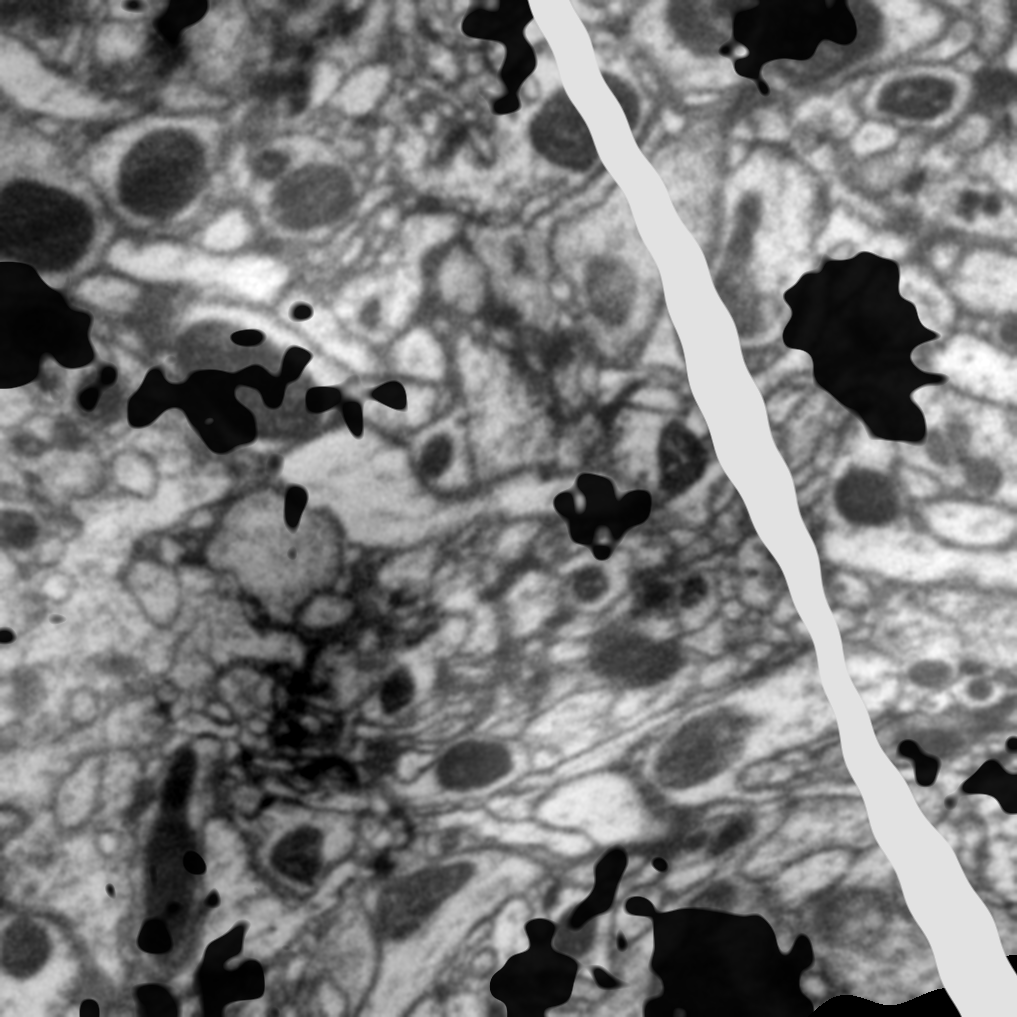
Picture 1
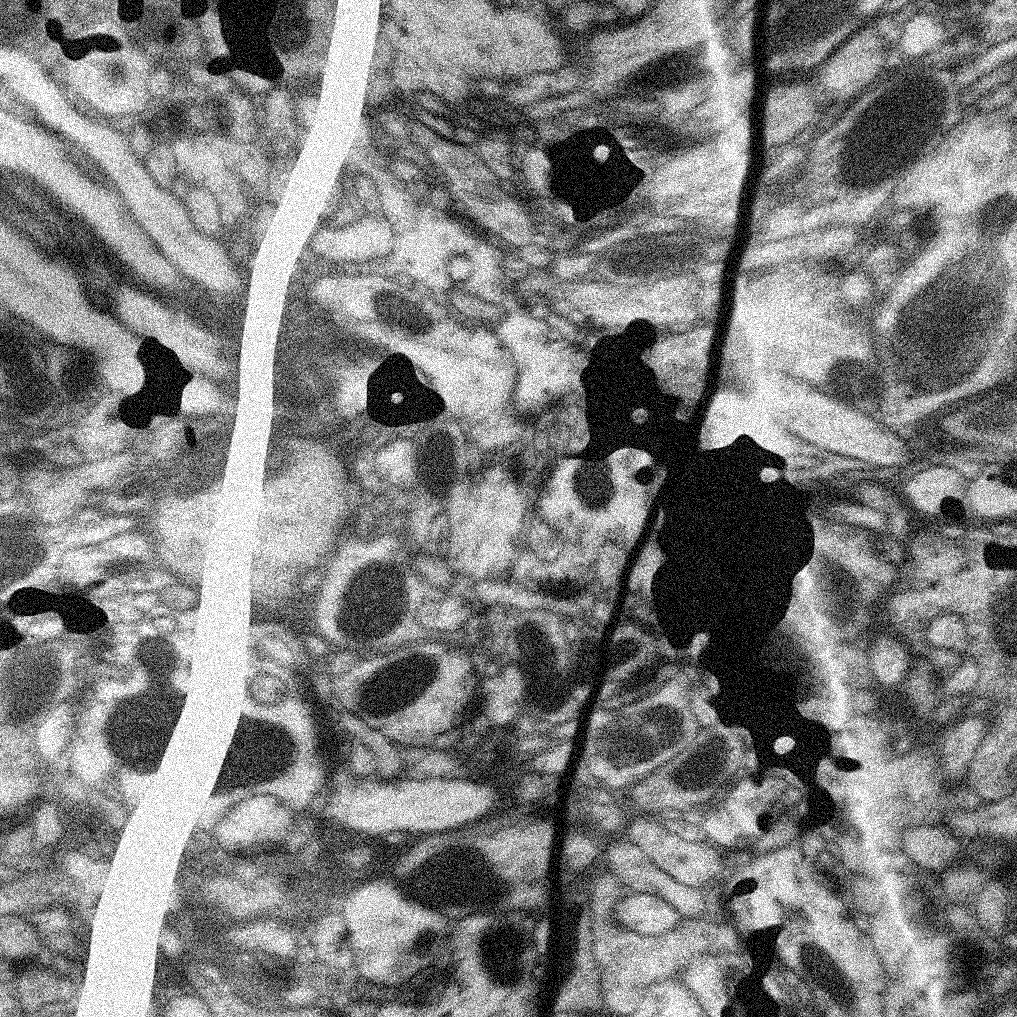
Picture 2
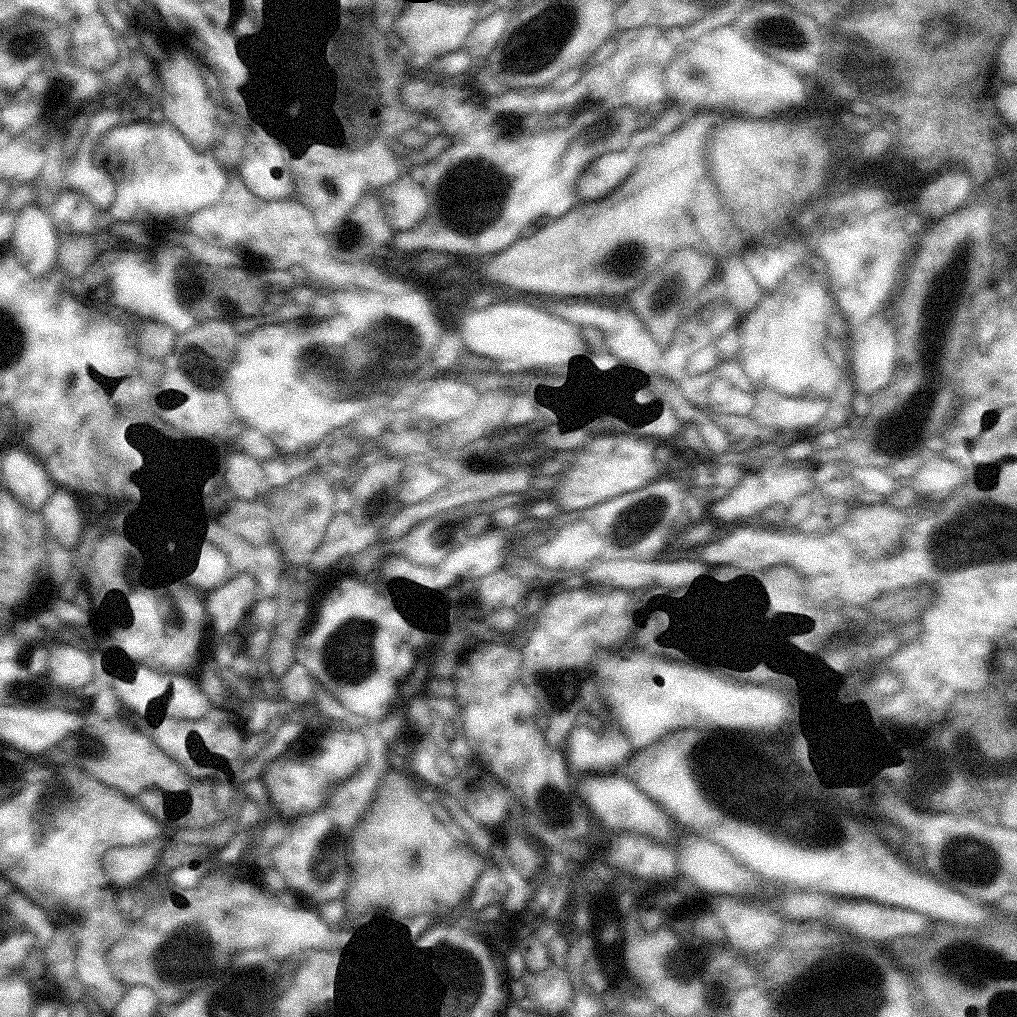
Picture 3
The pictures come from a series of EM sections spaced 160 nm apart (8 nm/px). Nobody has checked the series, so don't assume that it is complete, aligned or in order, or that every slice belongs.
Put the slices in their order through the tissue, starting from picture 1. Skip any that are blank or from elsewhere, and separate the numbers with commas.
1, 3, 2

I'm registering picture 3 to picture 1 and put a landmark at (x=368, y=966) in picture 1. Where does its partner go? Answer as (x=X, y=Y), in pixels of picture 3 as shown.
(x=766, y=147)

